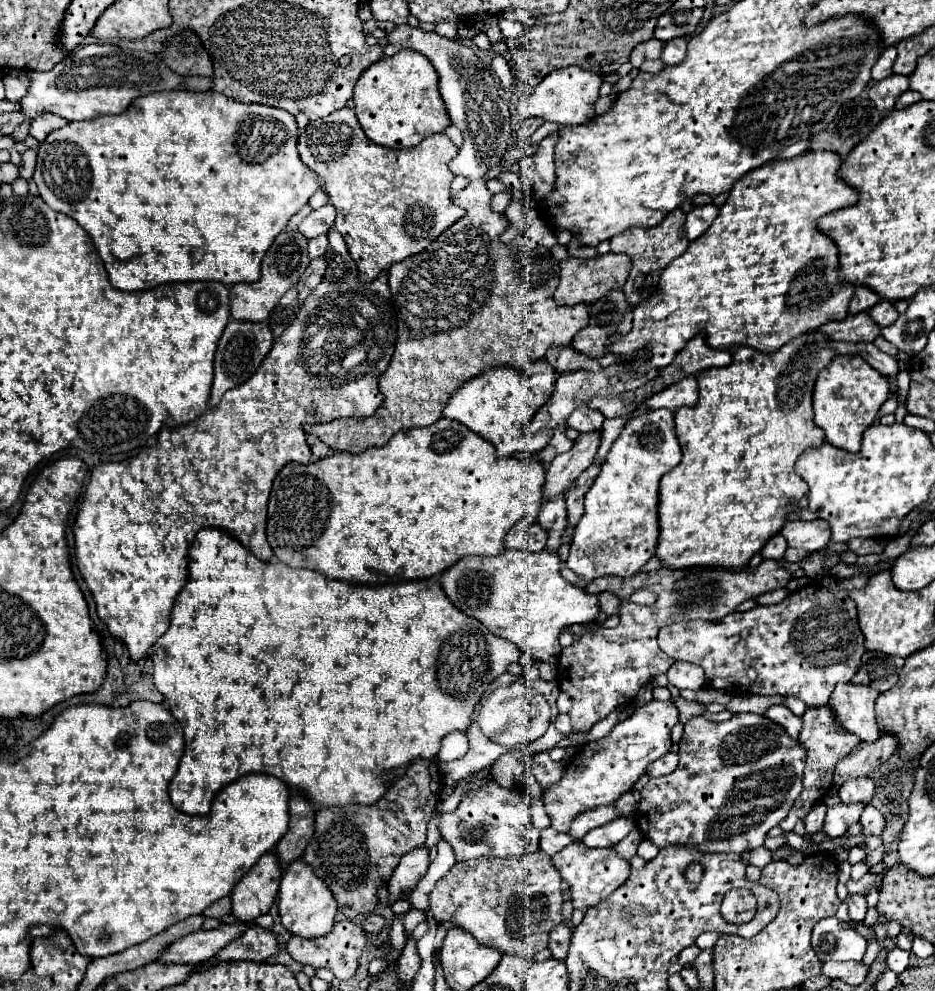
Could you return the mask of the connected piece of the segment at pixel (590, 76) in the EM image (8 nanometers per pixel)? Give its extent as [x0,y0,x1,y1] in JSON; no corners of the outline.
[518,67,602,125]

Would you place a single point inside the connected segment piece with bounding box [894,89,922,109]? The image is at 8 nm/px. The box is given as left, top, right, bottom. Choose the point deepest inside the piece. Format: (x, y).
(909, 97)

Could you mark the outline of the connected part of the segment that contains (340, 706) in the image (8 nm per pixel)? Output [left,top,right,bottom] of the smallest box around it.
[150,527,520,815]

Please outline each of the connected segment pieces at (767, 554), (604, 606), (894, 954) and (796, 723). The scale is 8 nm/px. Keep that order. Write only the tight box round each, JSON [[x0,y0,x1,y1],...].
[[762,533,788,559],[600,591,622,617],[888,949,910,973],[764,705,802,739]]

